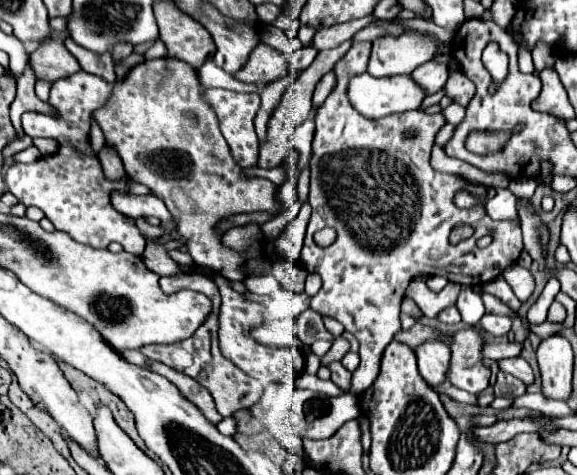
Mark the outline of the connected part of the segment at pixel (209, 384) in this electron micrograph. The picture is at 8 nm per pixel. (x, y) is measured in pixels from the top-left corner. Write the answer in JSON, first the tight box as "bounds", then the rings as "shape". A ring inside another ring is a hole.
{"bounds":[140,313,262,417],"shape":[[[210,313],[206,323],[190,337],[190,339],[184,339],[180,343],[174,343],[174,345],[144,345],[140,349],[146,357],[150,359],[156,359],[156,361],[162,361],[164,365],[168,367],[174,367],[174,369],[180,369],[176,363],[174,363],[174,357],[178,355],[184,355],[184,357],[192,357],[192,365],[188,367],[182,367],[180,371],[186,373],[188,377],[196,379],[202,387],[206,387],[210,391],[210,395],[214,397],[214,403],[216,403],[216,409],[220,415],[224,417],[230,417],[234,411],[238,409],[248,409],[252,403],[256,403],[262,395],[262,383],[258,379],[252,379],[250,375],[246,375],[244,371],[240,371],[232,361],[224,359],[224,355],[220,355],[220,349],[218,349],[218,335],[216,335],[216,313]],[[212,337],[214,337],[214,361],[212,361]]]}

